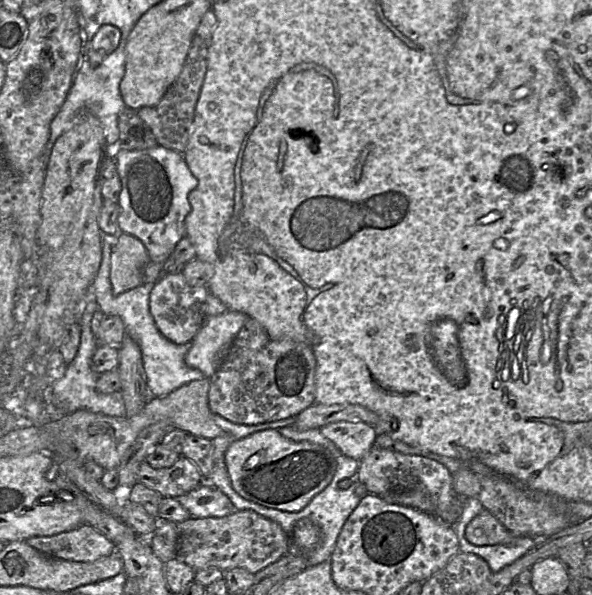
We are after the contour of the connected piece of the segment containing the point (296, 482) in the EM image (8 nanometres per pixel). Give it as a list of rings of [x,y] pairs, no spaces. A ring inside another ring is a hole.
[[[266,429],[233,441],[225,452],[226,470],[232,488],[244,499],[282,511],[301,511],[311,499],[324,490],[334,476],[336,457],[325,447],[309,442],[296,442],[283,436],[278,429]]]

